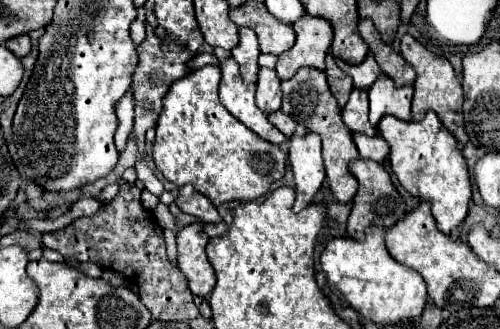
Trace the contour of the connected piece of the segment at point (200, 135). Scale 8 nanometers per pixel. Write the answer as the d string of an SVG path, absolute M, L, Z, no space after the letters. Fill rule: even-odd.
M206 65L172 83L156 125L152 157L170 183L178 187L192 183L194 189L206 195L214 205L226 201L254 201L264 197L272 183L284 177L286 153L280 145L258 137L228 113L218 99L220 77L218 67Z

